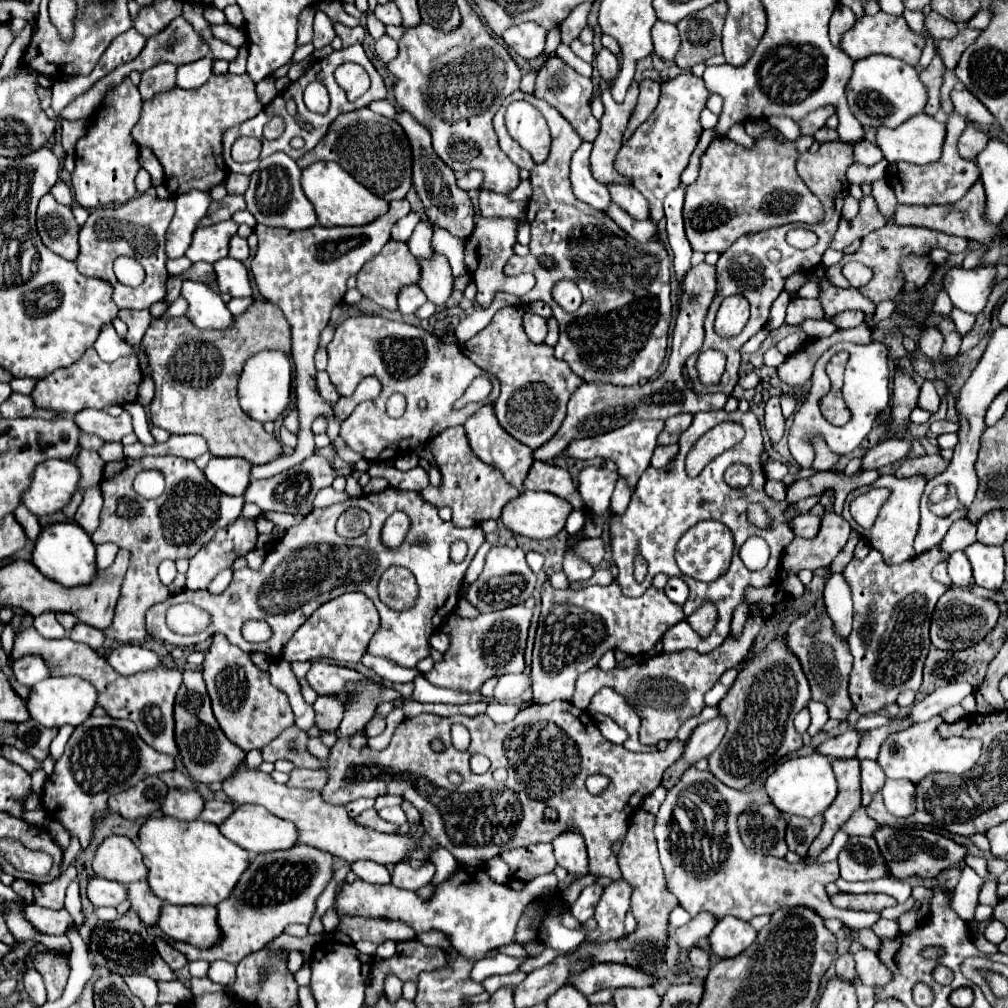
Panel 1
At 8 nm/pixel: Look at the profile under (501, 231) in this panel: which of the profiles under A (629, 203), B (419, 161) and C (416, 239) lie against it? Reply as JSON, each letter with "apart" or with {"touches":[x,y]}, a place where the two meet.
{"A":"apart","B":{"touches":[473,229]},"C":"apart"}

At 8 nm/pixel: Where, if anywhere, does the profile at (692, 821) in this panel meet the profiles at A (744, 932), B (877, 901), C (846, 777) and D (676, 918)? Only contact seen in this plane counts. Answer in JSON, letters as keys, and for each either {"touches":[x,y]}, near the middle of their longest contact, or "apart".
{"A":{"touches":[734,916]},"B":{"touches":[849,908]},"C":{"touches":[808,864]},"D":{"touches":[685,909]}}

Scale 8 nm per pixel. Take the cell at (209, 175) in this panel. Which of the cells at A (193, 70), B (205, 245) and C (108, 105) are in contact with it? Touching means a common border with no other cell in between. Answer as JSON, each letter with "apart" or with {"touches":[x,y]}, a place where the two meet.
{"A":{"touches":[196,87]},"B":"apart","C":{"touches":[135,124]}}

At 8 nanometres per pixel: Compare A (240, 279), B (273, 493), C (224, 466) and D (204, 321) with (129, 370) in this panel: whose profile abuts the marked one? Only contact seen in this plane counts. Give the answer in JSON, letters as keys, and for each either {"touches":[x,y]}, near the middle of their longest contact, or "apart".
{"A":"apart","B":"apart","C":"apart","D":"apart"}

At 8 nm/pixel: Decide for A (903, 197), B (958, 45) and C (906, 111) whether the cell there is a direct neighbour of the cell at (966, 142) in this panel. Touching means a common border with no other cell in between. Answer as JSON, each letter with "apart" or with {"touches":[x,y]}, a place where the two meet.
{"A":{"touches":[957,146]},"B":"apart","C":"apart"}

